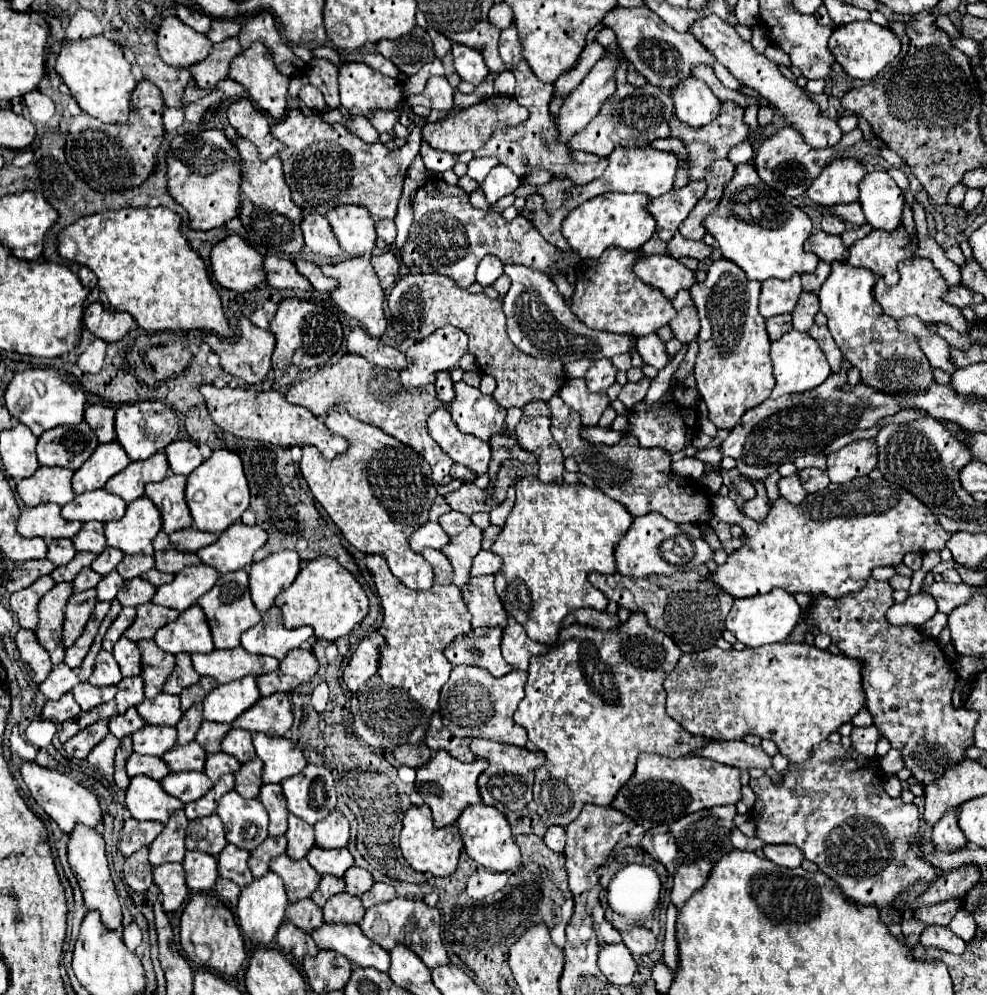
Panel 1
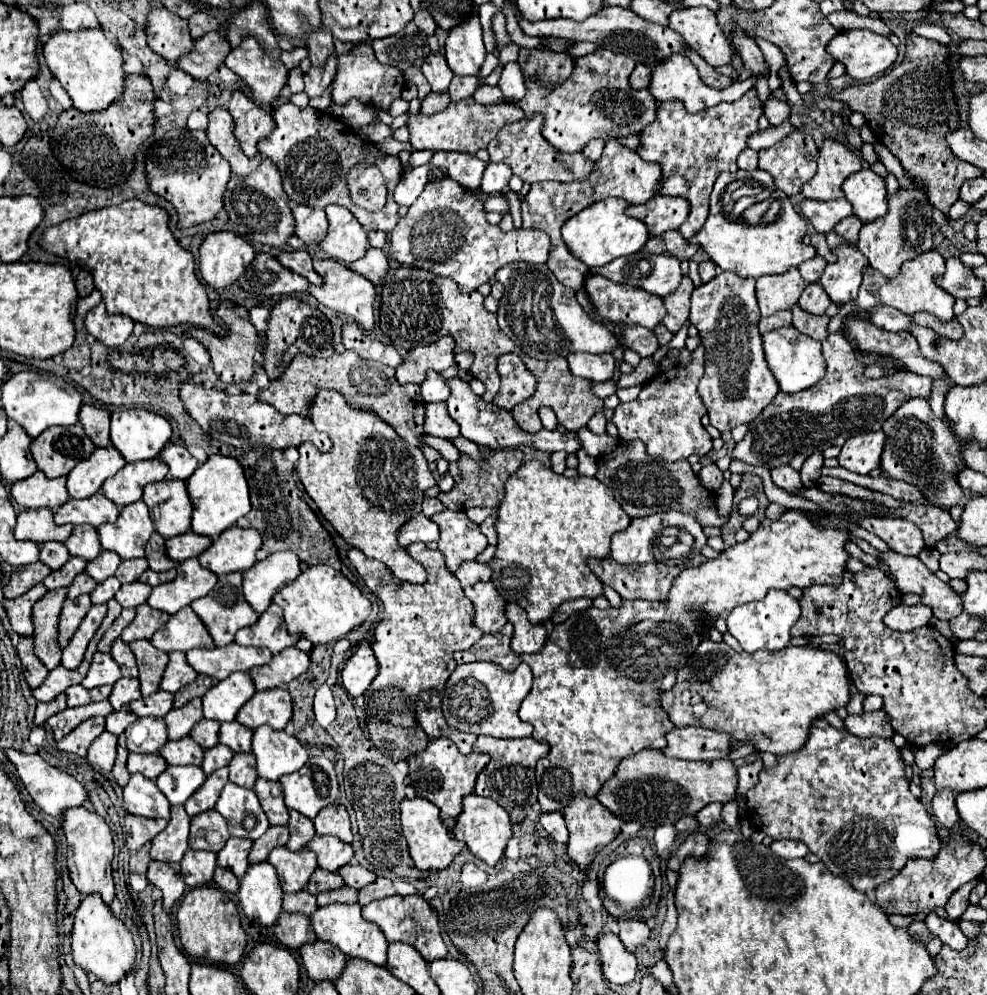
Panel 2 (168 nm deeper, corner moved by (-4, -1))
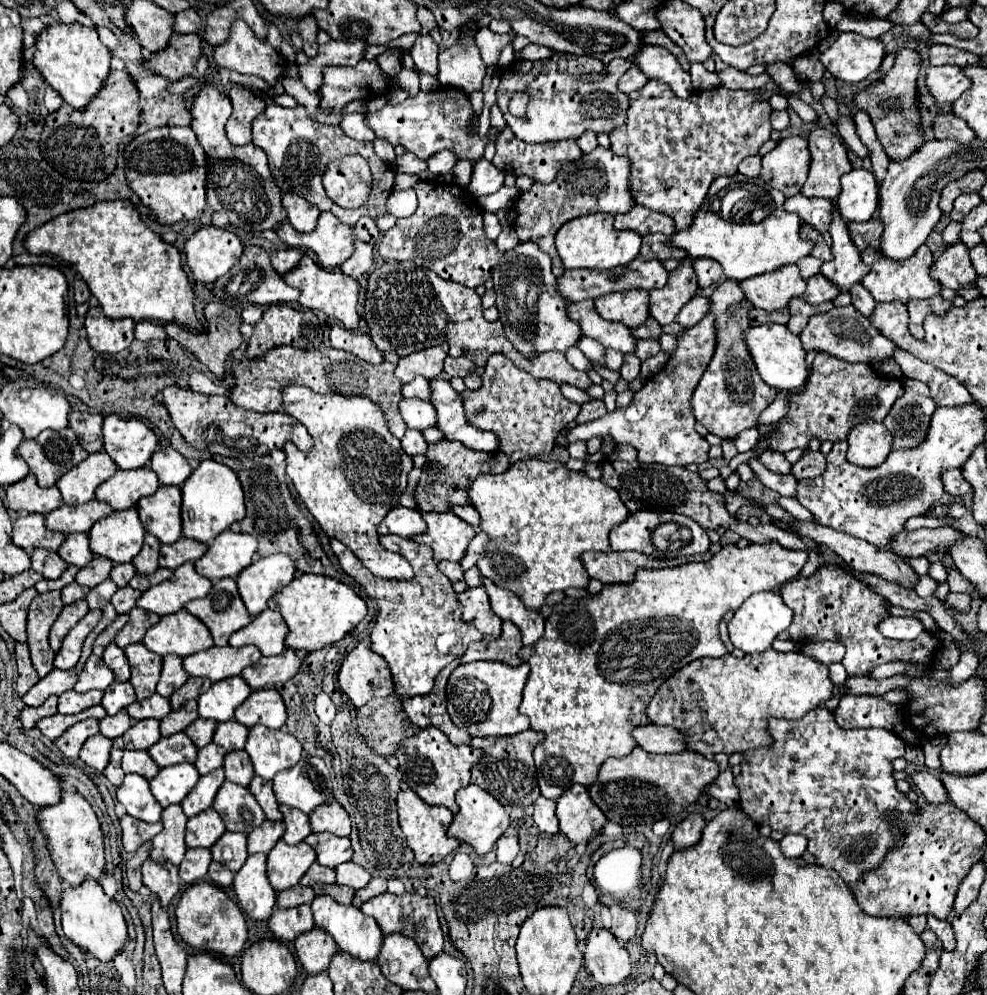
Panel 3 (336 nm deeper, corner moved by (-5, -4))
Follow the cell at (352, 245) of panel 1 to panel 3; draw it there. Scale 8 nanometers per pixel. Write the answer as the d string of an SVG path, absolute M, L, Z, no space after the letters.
M325 211L317 219L317 227L311 233L295 231L287 221L275 227L277 237L289 247L299 247L313 251L317 261L325 269L333 269L341 265L349 255L353 255L353 229L341 223L333 213Z

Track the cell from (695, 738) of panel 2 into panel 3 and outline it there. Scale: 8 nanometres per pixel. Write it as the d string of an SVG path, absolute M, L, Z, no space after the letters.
M641 725L633 729L635 743L649 753L677 753L685 751L685 737L673 727L661 725Z

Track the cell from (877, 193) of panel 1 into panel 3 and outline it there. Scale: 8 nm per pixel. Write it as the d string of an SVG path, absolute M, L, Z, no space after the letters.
M851 169L841 177L837 209L845 221L869 221L877 209L877 183L867 169Z

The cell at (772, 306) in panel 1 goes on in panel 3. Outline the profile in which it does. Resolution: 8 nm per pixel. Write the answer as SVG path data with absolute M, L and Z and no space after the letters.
M785 265L779 267L779 271L769 271L765 275L755 275L753 279L741 281L741 289L753 307L775 311L787 307L789 299L803 295L805 281L795 265Z

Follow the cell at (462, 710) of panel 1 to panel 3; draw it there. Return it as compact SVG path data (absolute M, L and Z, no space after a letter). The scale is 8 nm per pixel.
M473 661L459 665L447 683L447 713L451 715L451 721L457 727L469 731L471 737L515 735L529 729L529 719L519 713L521 693L527 677L527 663L517 667L505 665L501 661Z

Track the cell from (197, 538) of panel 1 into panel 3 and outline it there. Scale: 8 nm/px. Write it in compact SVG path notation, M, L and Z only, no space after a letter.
M181 537L171 545L161 545L159 567L175 569L175 567L179 567L179 565L183 565L187 561L197 561L201 555L205 555L205 551L207 551L205 543Z

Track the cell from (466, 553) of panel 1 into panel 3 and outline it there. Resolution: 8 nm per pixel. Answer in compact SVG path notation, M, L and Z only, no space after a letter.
M421 513L427 529L421 535L413 535L413 541L425 543L433 549L435 561L461 561L469 541L475 537L475 529L463 519L447 513Z

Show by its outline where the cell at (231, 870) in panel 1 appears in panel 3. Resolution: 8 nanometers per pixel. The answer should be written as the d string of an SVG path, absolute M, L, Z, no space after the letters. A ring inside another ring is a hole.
M225 831L219 841L211 847L211 853L213 853L213 861L219 861L223 865L227 865L231 871L239 871L241 865L245 863L247 859L247 835L245 833L229 833ZM223 847L229 847L231 851L231 859L225 861L223 859Z

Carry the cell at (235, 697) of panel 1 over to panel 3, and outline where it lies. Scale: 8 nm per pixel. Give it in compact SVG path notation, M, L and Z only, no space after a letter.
M229 677L225 681L217 681L209 687L209 691L201 693L197 699L197 709L203 719L229 721L233 711L249 697L251 687L243 677Z

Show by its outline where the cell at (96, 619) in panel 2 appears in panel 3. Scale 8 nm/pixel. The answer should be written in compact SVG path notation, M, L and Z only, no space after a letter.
M89 611L89 613L69 631L69 635L63 639L61 651L57 651L55 661L53 661L53 665L55 665L57 669L73 669L73 667L75 667L75 663L79 661L79 655L81 655L83 641L85 641L85 637L91 633L91 629L99 623L99 619L101 619L101 611Z

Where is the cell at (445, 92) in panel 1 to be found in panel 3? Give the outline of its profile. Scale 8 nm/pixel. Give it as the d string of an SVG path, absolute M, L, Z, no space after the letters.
M419 35L415 45L411 47L409 55L413 57L415 67L421 73L429 73L437 77L437 43L431 39L431 35Z

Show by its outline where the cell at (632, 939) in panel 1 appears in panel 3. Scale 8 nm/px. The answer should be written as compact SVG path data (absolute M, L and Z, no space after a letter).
M615 903L609 907L611 915L613 915L613 927L611 927L611 933L617 937L617 941L625 947L627 941L635 935L637 931L637 917L633 911L625 909L623 905Z

